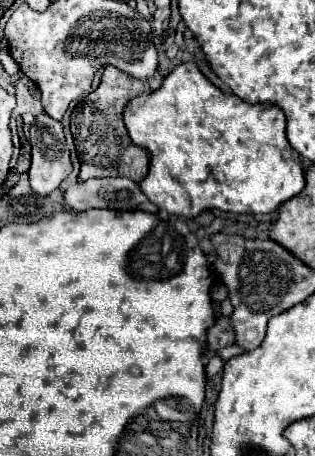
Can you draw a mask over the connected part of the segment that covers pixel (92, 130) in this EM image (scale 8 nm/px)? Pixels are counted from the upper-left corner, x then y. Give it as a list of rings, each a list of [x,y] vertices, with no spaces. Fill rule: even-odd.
[[[108,66],[102,74],[100,86],[82,100],[70,120],[70,130],[78,148],[80,158],[80,182],[86,182],[90,178],[104,178],[104,176],[126,176],[134,182],[142,182],[148,174],[148,152],[142,146],[136,146],[122,120],[122,112],[130,98],[136,98],[140,94],[150,94],[150,86],[146,80],[136,80],[122,70]]]

